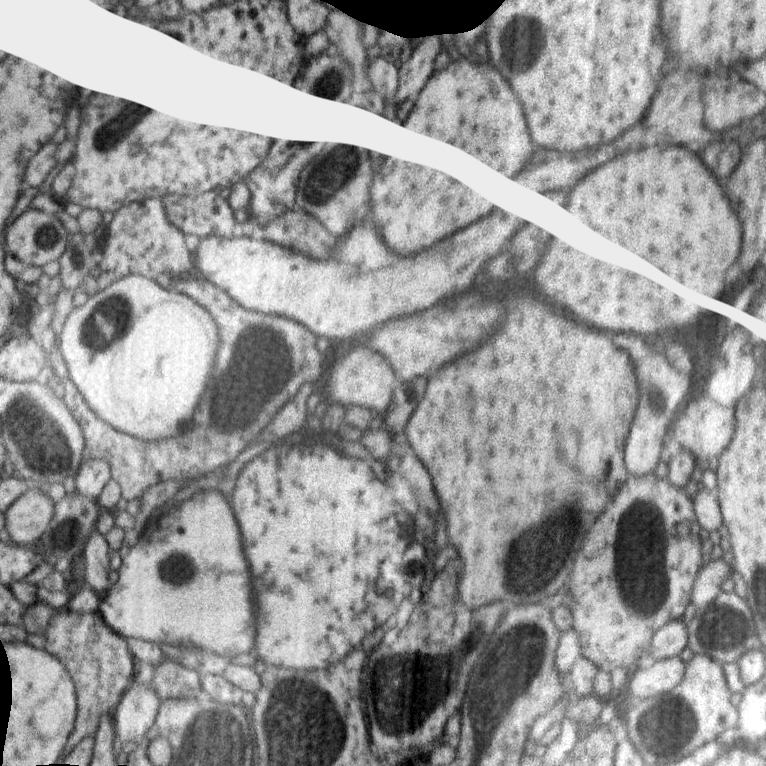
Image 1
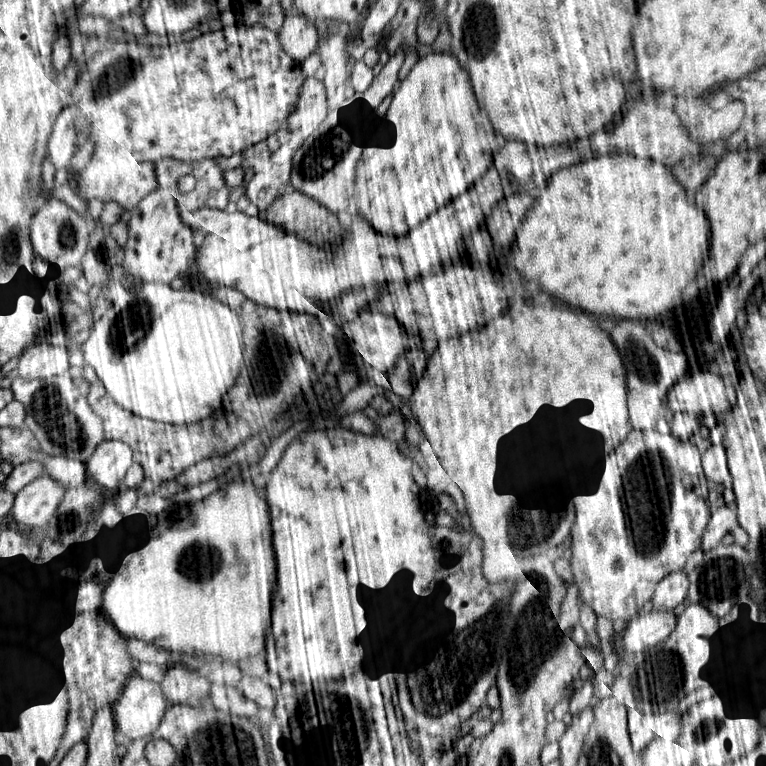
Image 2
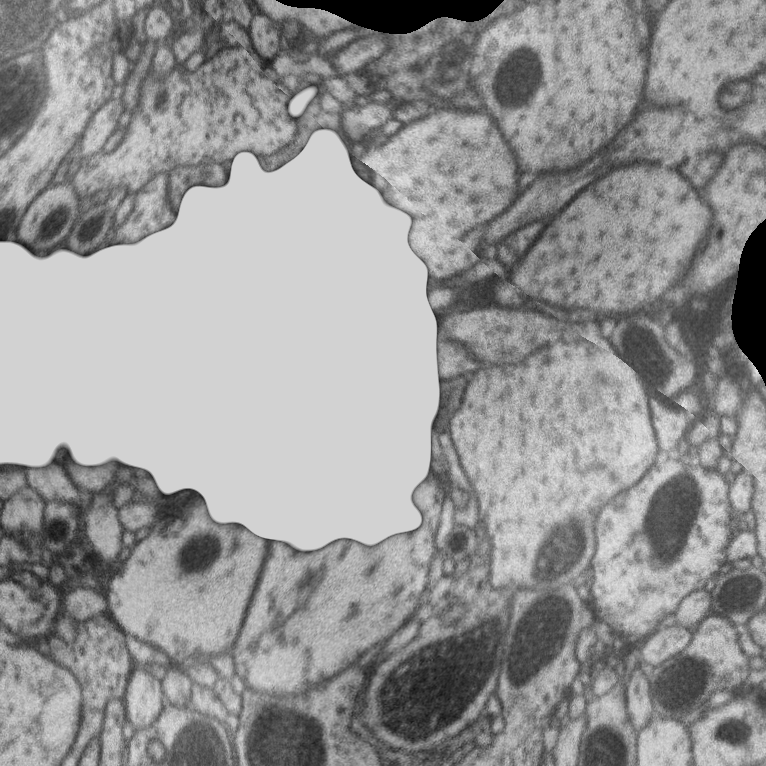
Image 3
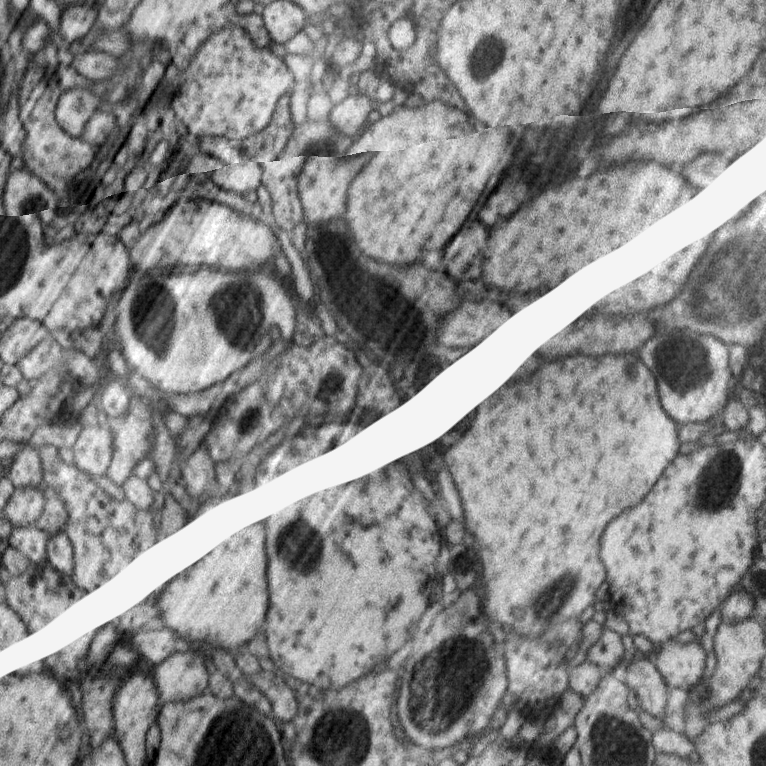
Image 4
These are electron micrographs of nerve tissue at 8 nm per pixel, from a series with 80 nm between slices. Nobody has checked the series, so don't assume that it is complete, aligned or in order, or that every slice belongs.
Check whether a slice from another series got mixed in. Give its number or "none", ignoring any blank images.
none

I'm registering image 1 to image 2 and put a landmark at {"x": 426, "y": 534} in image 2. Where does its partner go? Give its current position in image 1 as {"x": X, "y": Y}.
{"x": 399, "y": 556}

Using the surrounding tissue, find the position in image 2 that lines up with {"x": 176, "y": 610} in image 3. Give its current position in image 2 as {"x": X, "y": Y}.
{"x": 184, "y": 614}

